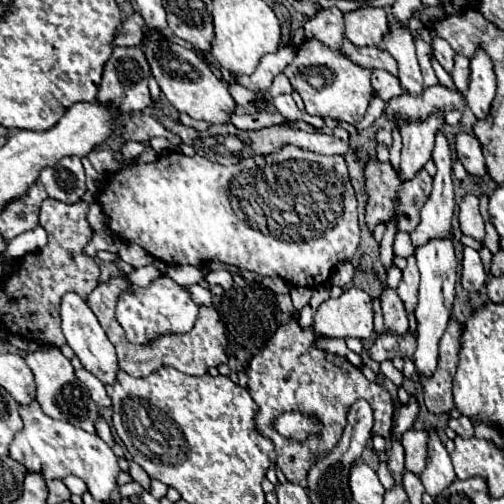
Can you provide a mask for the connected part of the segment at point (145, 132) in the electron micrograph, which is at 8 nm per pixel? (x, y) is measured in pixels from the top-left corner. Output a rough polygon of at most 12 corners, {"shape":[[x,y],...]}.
{"shape":[[147,114],[125,122],[123,136],[143,142],[167,138],[175,148],[183,144],[175,132]]}

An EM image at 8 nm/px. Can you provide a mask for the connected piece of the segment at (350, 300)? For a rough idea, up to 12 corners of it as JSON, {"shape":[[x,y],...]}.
{"shape":[[359,288],[317,308],[313,330],[335,338],[375,334],[373,300]]}

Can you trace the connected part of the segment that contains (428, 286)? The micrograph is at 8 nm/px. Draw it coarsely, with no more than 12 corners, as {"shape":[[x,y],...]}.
{"shape":[[451,238],[415,248],[421,274],[417,372],[437,368],[451,318],[457,258]]}

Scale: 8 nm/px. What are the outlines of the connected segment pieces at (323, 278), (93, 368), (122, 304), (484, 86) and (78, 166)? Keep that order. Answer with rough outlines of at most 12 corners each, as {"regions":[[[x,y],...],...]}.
{"regions":[[[171,152],[107,178],[165,264],[317,288],[359,244],[343,156]],[[69,292],[61,330],[103,384],[117,380],[117,352],[89,304]],[[161,276],[121,294],[117,322],[133,344],[193,328],[199,306]],[[483,50],[471,58],[465,96],[477,120],[495,96],[493,64]],[[77,156],[43,168],[47,196],[77,204],[87,190]]]}

